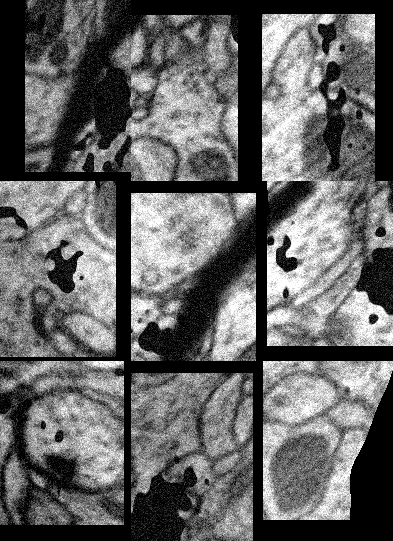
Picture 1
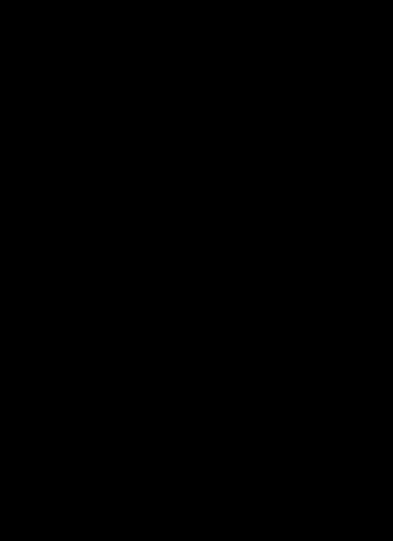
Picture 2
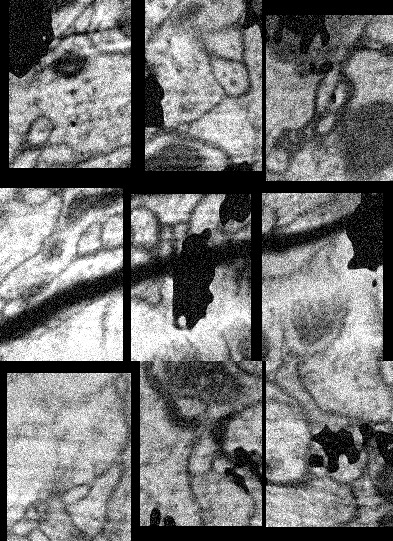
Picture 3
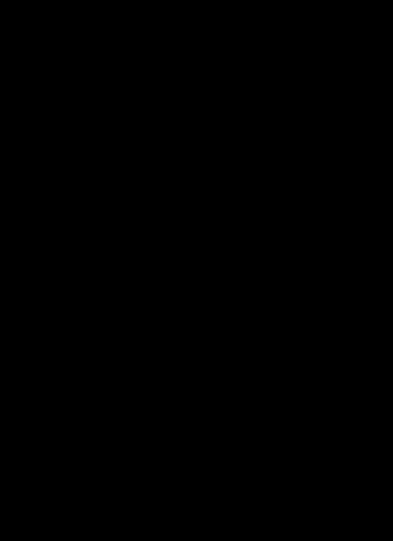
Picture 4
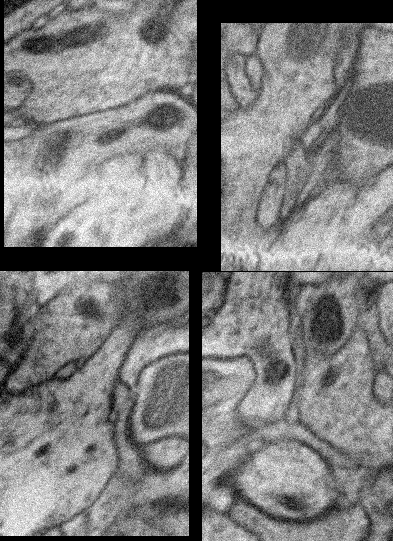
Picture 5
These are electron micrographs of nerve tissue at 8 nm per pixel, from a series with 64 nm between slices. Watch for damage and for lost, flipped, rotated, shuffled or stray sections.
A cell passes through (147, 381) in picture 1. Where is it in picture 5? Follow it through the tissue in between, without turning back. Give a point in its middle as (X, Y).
(326, 320)

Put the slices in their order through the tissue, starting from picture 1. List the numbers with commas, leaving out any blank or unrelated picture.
1, 3, 5

